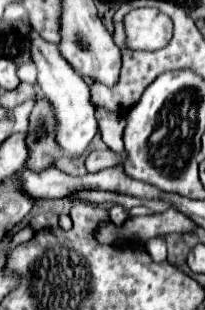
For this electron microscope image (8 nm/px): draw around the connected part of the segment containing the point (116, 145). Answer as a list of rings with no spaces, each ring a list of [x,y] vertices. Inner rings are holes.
[[[96,110],[96,118],[100,122],[100,134],[102,134],[102,140],[108,144],[108,148],[112,152],[122,152],[124,146],[122,146],[122,130],[126,126],[126,120],[120,118],[118,114],[106,114],[102,110]]]

